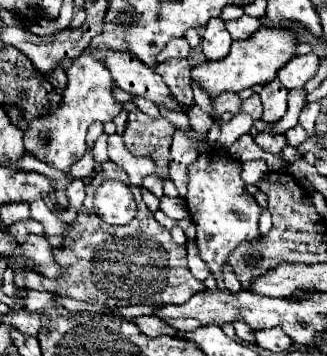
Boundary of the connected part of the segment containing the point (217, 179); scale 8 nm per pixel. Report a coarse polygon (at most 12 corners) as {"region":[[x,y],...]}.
{"region":[[210,148],[188,166],[186,204],[220,291],[222,262],[260,238],[242,162]]}

